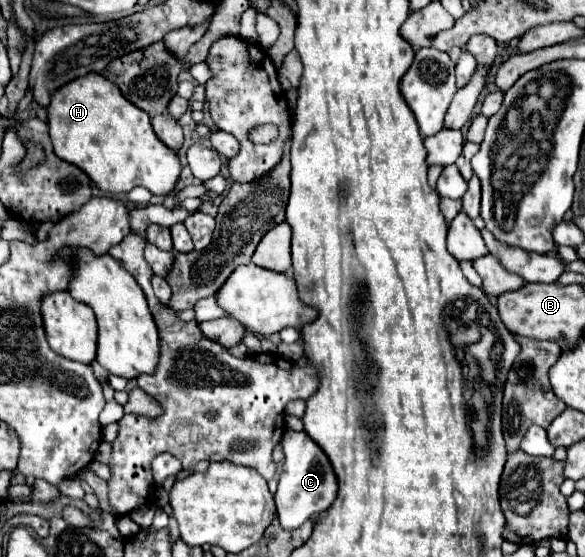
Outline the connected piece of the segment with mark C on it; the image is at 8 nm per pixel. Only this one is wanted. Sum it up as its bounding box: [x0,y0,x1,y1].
[274,430,338,530]

